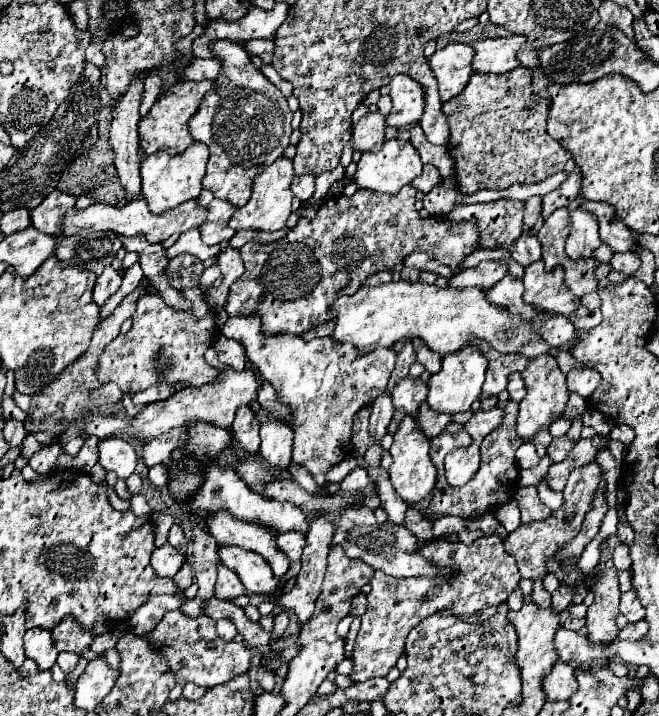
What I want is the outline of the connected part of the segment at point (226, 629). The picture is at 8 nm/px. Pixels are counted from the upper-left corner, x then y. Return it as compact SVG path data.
M220 619L220 621L216 623L216 633L218 633L218 637L222 637L224 641L232 641L238 631L236 631L236 627L234 627L234 623L232 623L230 619Z

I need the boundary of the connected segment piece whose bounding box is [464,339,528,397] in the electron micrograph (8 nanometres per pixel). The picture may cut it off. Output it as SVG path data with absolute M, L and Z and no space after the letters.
M470 339L468 345L464 345L464 347L476 347L488 359L486 381L482 387L484 397L498 395L500 391L504 391L506 383L508 383L508 375L514 371L524 371L526 363L528 363L528 359L520 353L500 355L494 347L488 347L488 343L484 343L482 339Z

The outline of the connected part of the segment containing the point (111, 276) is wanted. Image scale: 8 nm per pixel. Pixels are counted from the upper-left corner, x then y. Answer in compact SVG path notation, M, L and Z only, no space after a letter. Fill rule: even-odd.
M110 265L104 269L104 273L96 279L96 285L94 285L94 303L96 305L104 305L108 301L108 297L112 297L118 287L122 283L122 277L116 273L116 269L112 269Z

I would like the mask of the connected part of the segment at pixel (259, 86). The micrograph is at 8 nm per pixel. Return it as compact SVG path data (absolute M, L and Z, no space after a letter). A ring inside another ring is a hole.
M222 39L214 41L212 49L222 61L220 77L216 79L216 89L204 97L198 113L188 121L188 129L194 141L206 143L210 149L202 187L210 189L218 199L244 207L250 199L254 177L260 175L264 167L272 165L288 147L292 111L280 89L252 65L250 55L242 45Z

